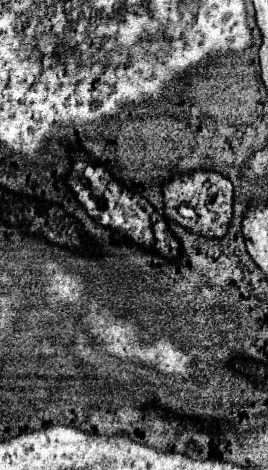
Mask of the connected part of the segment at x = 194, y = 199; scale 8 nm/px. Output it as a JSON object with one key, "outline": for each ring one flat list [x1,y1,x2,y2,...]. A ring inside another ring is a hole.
{"outline":[[202,170,202,172,194,172,190,176,176,176,172,178,166,186,164,186,164,214,166,218,178,222,180,226,184,226,186,230,198,234,198,236,208,236,208,238,222,238,228,234,234,210,234,194,232,194,232,182,228,178,224,178,218,172,210,172,210,170],[180,204,186,204,190,208,196,210,196,218,182,218,178,208]]}

